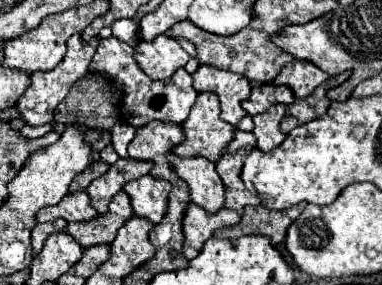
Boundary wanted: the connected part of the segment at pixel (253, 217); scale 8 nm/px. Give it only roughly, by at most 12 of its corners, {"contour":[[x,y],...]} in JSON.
{"contour":[[264,205],[244,207],[238,225],[218,229],[218,239],[266,235],[274,245],[302,205],[268,211]]}

